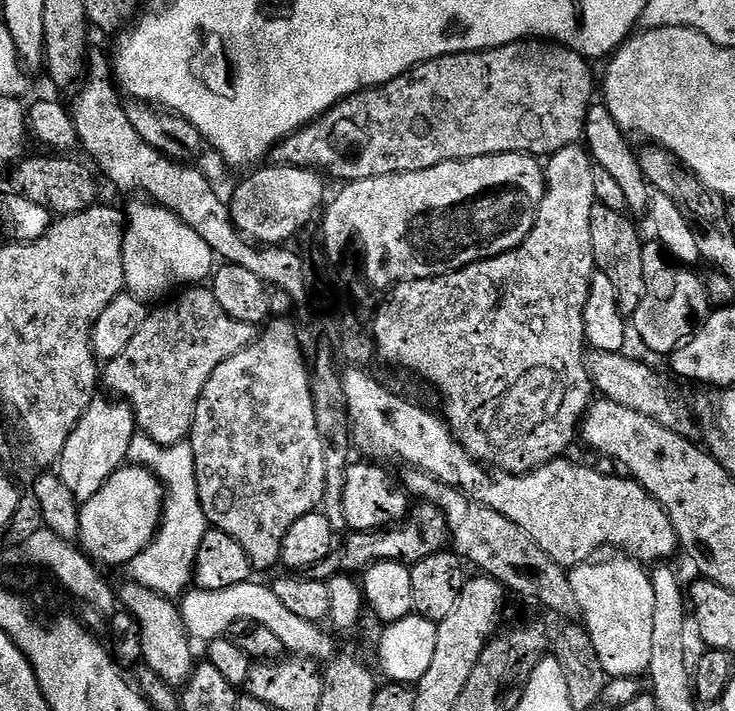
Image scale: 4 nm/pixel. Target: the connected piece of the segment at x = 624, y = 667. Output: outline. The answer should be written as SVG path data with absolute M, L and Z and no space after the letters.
M616 554L613 556L616 556L613 560L604 560L601 564L596 564L597 562L580 564L577 568L573 568L568 572L568 577L570 578L570 586L574 590L574 598L578 598L578 606L582 613L583 627L587 628L588 637L594 642L594 650L602 662L605 673L612 678L617 676L640 678L647 673L650 662L652 661L652 655L654 654L654 586L652 585L652 578L649 569L645 567L641 561L633 560L624 554Z

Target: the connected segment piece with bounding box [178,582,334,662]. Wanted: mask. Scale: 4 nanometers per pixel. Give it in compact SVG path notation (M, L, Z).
M256 583L230 586L230 590L196 588L185 592L178 607L189 637L196 642L218 640L228 633L230 626L235 624L241 622L248 626L260 624L266 630L270 630L270 634L276 635L289 653L317 662L331 661L334 656L332 640L323 632L323 627L298 618L298 614L293 614L292 611L286 610L286 606L282 606L278 594L274 594L267 583L265 585Z

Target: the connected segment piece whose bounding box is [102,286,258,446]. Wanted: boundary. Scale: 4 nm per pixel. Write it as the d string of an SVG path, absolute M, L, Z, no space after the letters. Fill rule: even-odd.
M192 286L172 299L164 302L169 304L161 303L130 346L102 368L103 387L105 384L113 397L132 407L141 433L165 446L185 443L191 437L198 398L202 398L210 374L258 337L257 325L238 322L218 306L211 287Z

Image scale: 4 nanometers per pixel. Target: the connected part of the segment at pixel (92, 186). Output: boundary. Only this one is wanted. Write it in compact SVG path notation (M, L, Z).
M68 154L44 155L48 156L30 157L31 155L29 155L15 165L16 173L13 174L12 180L16 183L14 188L17 193L30 202L44 207L46 211L57 217L75 216L76 213L85 212L97 203L97 173L87 163L85 163L86 165L79 164L78 161L71 160L73 157Z

